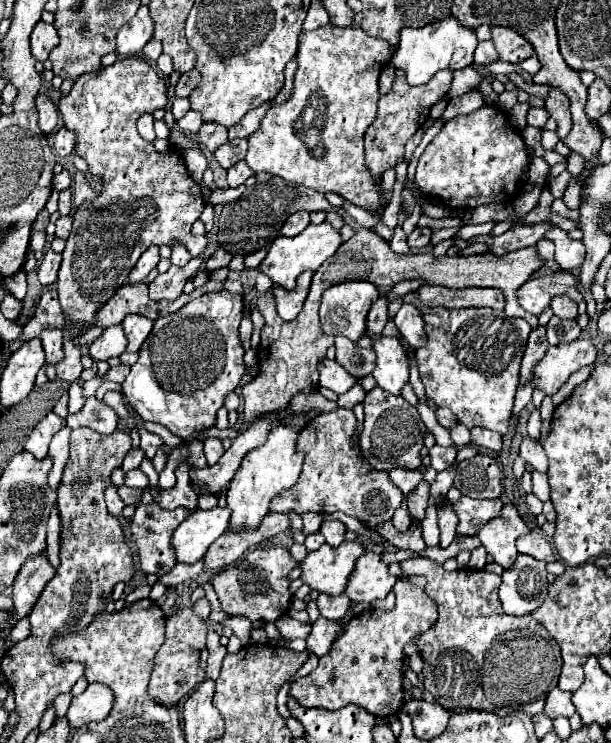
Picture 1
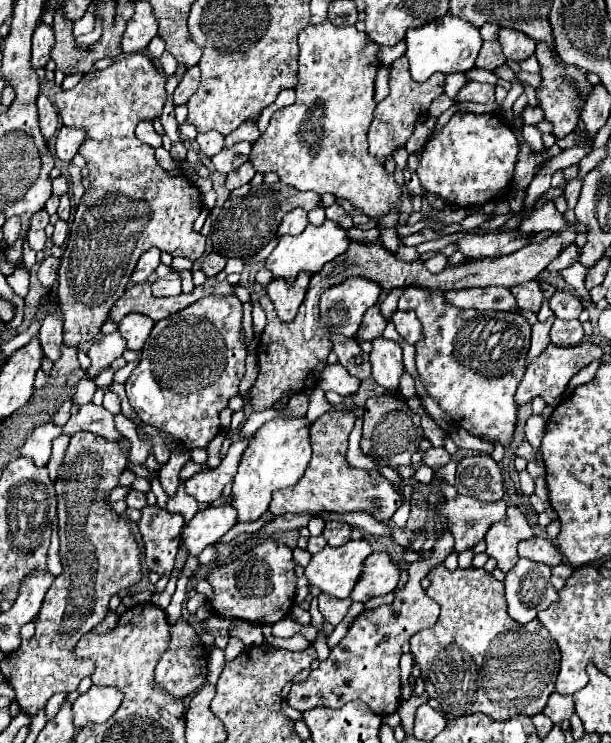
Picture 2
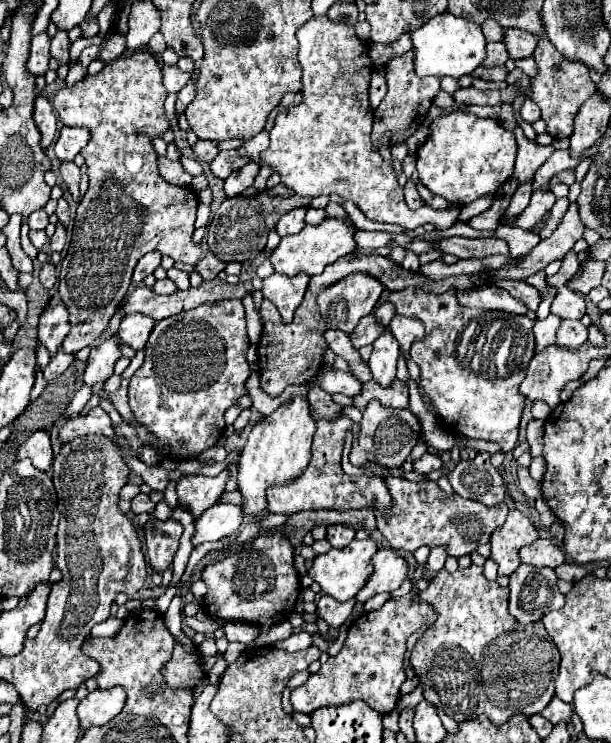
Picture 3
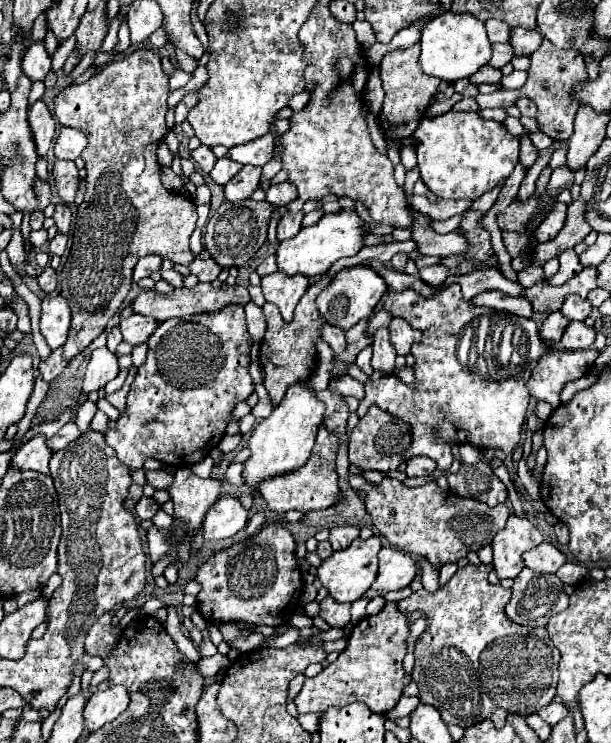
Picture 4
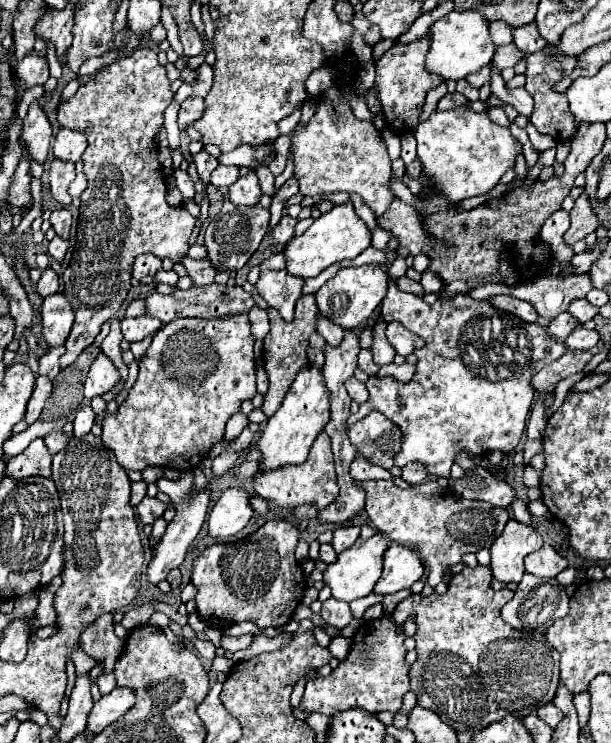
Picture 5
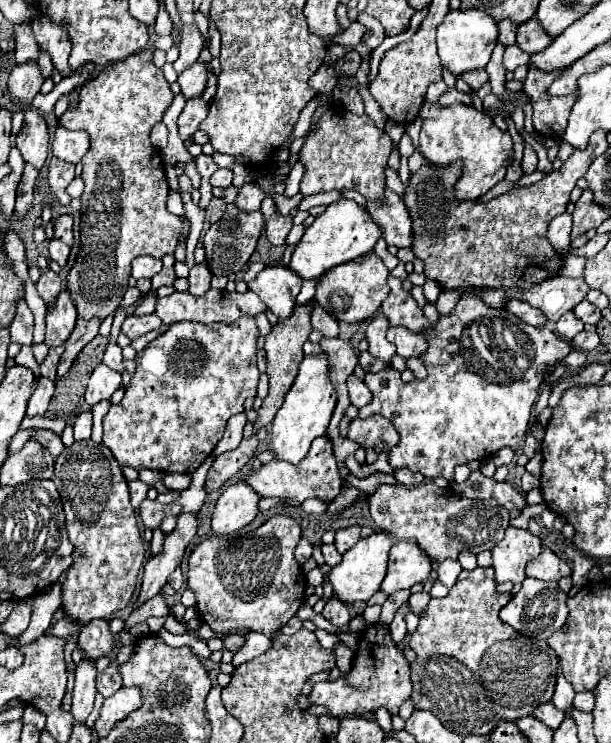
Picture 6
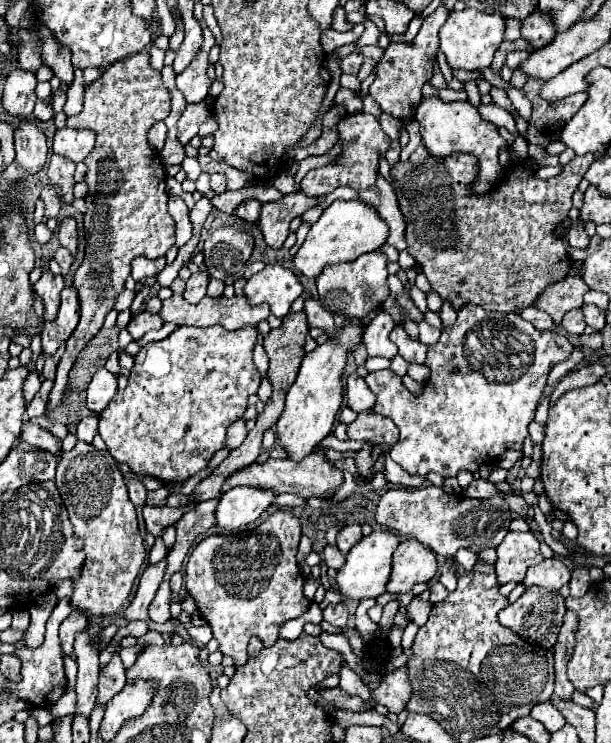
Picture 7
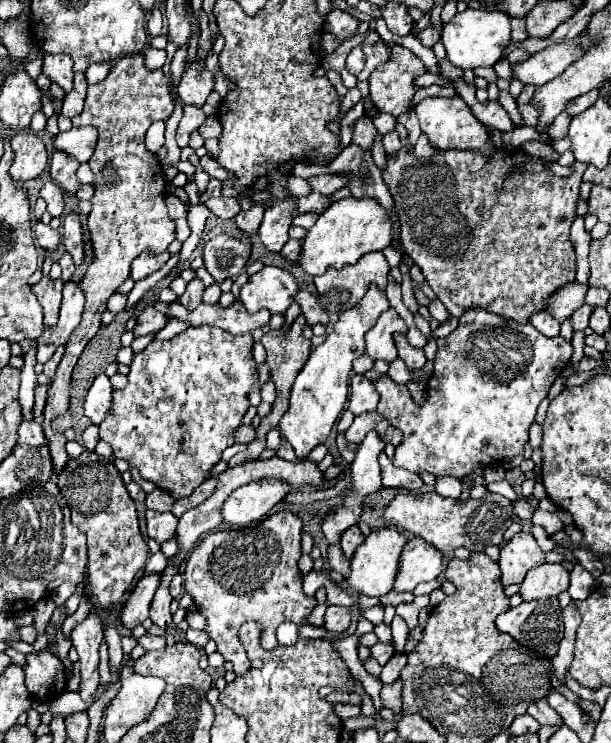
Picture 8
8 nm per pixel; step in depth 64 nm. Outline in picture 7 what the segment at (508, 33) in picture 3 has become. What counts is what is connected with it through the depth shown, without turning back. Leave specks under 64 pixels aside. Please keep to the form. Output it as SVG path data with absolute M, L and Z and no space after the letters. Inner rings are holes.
M532 12L524 22L522 22L522 28L520 28L520 34L524 40L530 42L530 46L534 50L538 48L544 48L546 44L550 44L556 36L556 30L552 28L552 24L548 24L548 20L544 20L544 16L540 16L540 12Z

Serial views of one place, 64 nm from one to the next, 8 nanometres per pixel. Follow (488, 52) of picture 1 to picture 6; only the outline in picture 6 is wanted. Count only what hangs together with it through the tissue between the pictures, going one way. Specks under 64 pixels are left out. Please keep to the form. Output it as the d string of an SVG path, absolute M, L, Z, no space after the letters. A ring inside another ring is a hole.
M514 44L514 46L506 46L506 50L504 50L504 62L502 64L504 64L506 70L514 70L514 68L518 68L522 64L528 64L528 60L530 60L530 56L526 52L522 52Z

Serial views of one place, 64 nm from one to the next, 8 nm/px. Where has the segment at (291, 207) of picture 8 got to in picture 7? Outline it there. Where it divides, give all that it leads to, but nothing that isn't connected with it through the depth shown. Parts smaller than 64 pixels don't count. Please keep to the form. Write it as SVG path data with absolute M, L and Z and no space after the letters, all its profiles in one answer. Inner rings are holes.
M302 192L285 195L282 200L264 203L258 226L264 234L266 244L272 248L282 248L282 244L290 232L292 218L315 207L317 203L317 197L309 197Z

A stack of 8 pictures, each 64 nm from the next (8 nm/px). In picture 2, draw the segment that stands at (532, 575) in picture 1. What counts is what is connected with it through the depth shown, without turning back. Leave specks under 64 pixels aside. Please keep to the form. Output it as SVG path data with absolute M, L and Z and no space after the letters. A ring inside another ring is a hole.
M520 558L504 578L504 596L508 614L526 624L556 600L556 588L550 584L550 566Z

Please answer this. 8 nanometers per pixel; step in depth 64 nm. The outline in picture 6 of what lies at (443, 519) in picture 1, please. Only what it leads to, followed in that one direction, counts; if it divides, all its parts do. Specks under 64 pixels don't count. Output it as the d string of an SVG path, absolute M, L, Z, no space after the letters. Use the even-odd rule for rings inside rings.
M370 624L360 632L358 648L348 674L340 674L338 680L314 684L308 700L312 706L324 706L330 716L340 714L372 714L378 708L388 708L390 714L398 714L400 704L410 698L410 664L406 662L402 650L390 636L386 624Z

